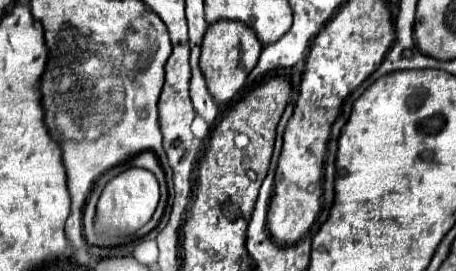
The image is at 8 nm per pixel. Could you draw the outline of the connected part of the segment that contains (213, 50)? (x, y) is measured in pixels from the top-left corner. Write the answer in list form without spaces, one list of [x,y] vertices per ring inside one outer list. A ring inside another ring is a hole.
[[[214,22],[214,24],[208,26],[208,30],[204,34],[204,40],[202,40],[200,70],[206,78],[206,84],[208,84],[208,90],[210,90],[212,98],[218,104],[230,102],[234,98],[234,94],[244,86],[246,76],[256,66],[260,52],[262,52],[260,40],[256,38],[256,34],[252,34],[252,30],[248,26],[244,26],[244,22]],[[240,48],[242,48],[244,68],[238,68],[238,60],[236,60]]]

